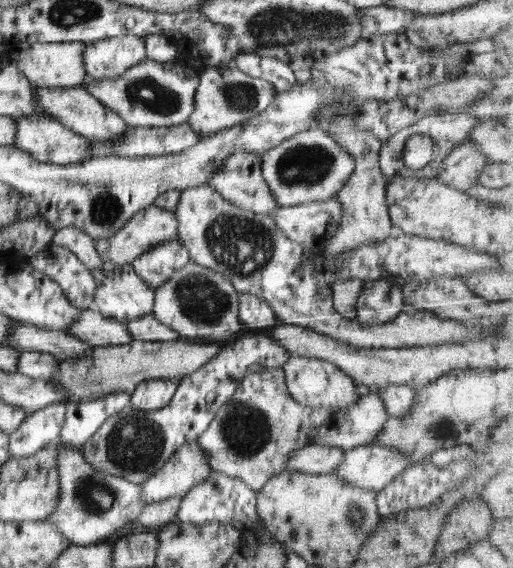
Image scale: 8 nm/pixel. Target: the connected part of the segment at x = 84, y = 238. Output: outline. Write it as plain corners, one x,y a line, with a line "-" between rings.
63,227
56,232
52,243
72,251
89,271
102,268
102,258
96,251
94,240
78,227

